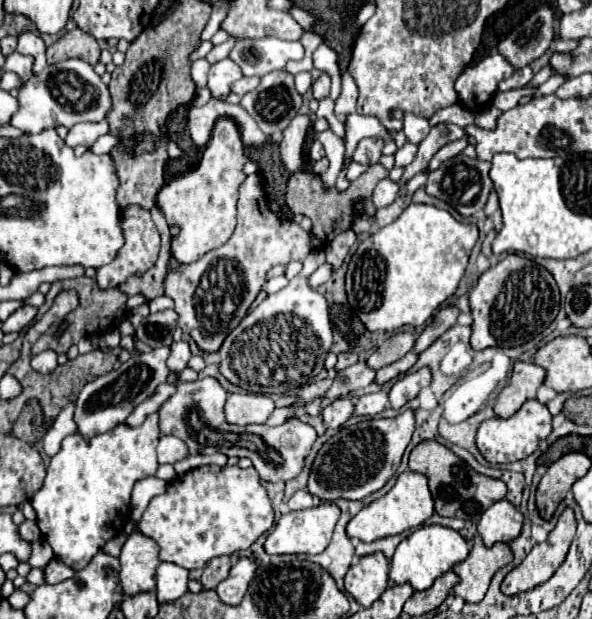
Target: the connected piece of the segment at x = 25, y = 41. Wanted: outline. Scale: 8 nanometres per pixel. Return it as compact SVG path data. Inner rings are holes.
M24 32L18 36L18 48L16 52L20 54L28 54L28 56L34 56L34 68L32 72L34 74L40 74L40 70L44 70L46 66L46 46L42 42L40 36L32 34L32 32Z

